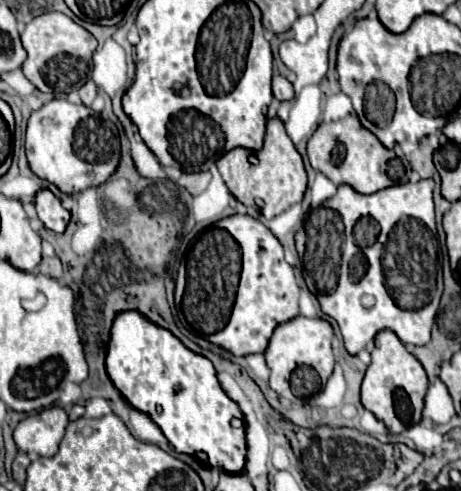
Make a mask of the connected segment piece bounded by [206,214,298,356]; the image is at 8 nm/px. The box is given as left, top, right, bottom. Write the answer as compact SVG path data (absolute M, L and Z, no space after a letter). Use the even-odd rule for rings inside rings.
M240 214L216 222L208 234L228 234L228 238L236 242L236 250L240 250L240 270L236 270L236 302L232 302L232 318L228 318L224 330L216 330L216 334L206 340L234 356L264 352L276 326L298 316L298 284L294 270L284 260L282 244L262 222Z

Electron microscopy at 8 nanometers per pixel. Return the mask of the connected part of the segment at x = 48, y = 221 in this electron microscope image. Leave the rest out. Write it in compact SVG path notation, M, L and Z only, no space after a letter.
M40 190L36 194L36 212L44 226L56 234L62 234L70 222L70 212L62 208L60 200L50 190Z

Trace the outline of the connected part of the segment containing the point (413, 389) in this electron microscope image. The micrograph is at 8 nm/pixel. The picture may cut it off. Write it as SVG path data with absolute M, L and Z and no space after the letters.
M382 330L376 336L372 362L362 382L362 406L370 410L380 422L384 422L390 434L400 434L412 424L420 422L426 390L428 390L428 378L422 364L410 352L406 352L404 344L398 340L394 332Z

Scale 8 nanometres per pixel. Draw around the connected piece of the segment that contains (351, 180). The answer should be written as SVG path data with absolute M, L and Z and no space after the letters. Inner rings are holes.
M356 114L336 122L322 122L308 140L308 160L314 170L322 172L336 186L348 184L360 194L374 194L382 188L404 184L410 178L410 166L404 162L404 152L400 146L392 150L380 146L380 140L360 126Z

